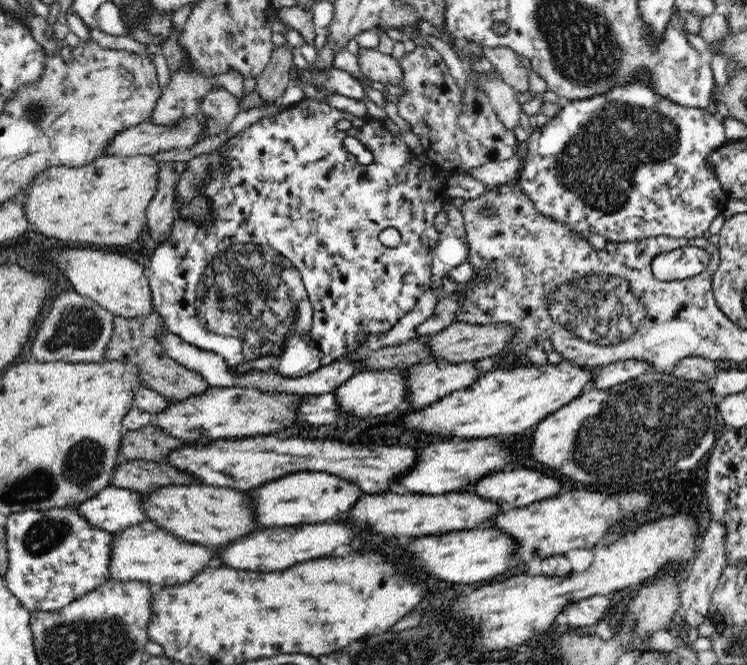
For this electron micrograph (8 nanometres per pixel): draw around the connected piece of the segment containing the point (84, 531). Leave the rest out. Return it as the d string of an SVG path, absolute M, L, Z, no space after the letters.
M74 506L53 508L50 510L11 514L5 525L7 536L8 568L3 576L9 591L29 611L54 611L64 608L69 602L94 590L108 580L110 564L110 544L114 533L94 528L82 519Z

